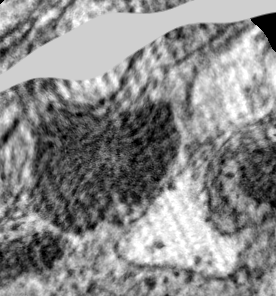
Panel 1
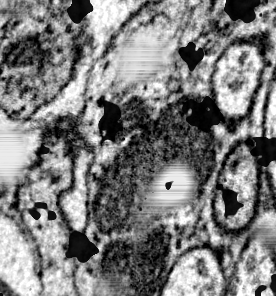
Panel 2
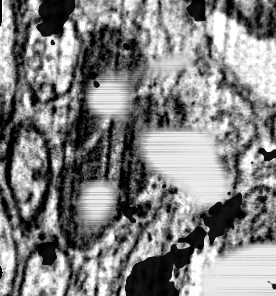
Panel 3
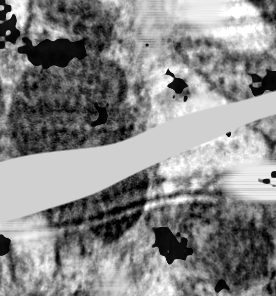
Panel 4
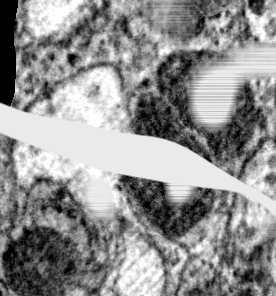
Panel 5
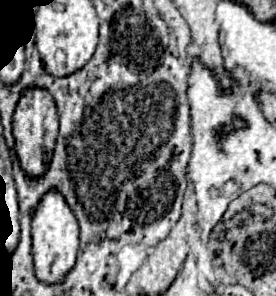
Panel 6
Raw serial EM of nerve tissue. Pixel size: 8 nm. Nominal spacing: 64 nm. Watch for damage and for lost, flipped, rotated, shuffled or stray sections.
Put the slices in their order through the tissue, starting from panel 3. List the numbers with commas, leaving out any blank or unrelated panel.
3, 2, 6, 4, 1, 5

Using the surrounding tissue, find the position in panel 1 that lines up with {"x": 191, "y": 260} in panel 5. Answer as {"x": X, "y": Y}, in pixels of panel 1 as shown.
{"x": 166, "y": 66}

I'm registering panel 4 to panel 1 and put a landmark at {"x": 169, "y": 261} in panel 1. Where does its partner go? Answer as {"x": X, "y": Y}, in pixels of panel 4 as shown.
{"x": 206, "y": 84}

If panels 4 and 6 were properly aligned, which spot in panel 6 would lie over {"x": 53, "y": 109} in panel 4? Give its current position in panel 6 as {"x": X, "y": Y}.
{"x": 107, "y": 131}

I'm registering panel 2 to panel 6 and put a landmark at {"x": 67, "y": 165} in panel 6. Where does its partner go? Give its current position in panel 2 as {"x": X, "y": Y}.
{"x": 211, "y": 167}

